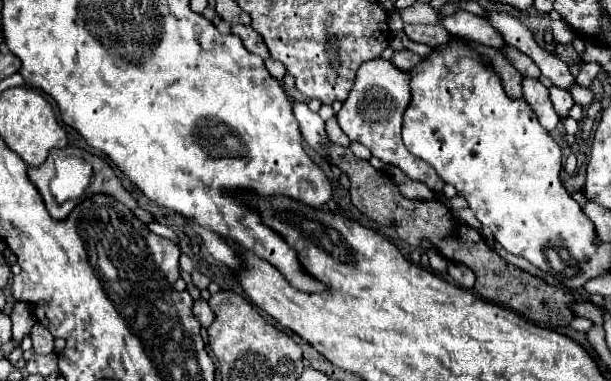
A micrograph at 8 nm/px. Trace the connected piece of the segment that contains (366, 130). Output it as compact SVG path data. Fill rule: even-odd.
M372 59L368 63L362 63L362 67L356 73L356 83L348 99L342 103L342 109L336 113L336 119L340 123L340 129L350 137L350 141L360 141L380 161L400 167L408 177L430 185L430 189L434 191L442 191L444 183L436 175L436 171L422 159L414 157L402 143L402 135L400 135L402 113L410 103L408 83L410 83L410 75L404 71L398 71L390 61ZM360 95L362 95L362 101L360 101ZM360 103L362 103L362 113L360 113Z

